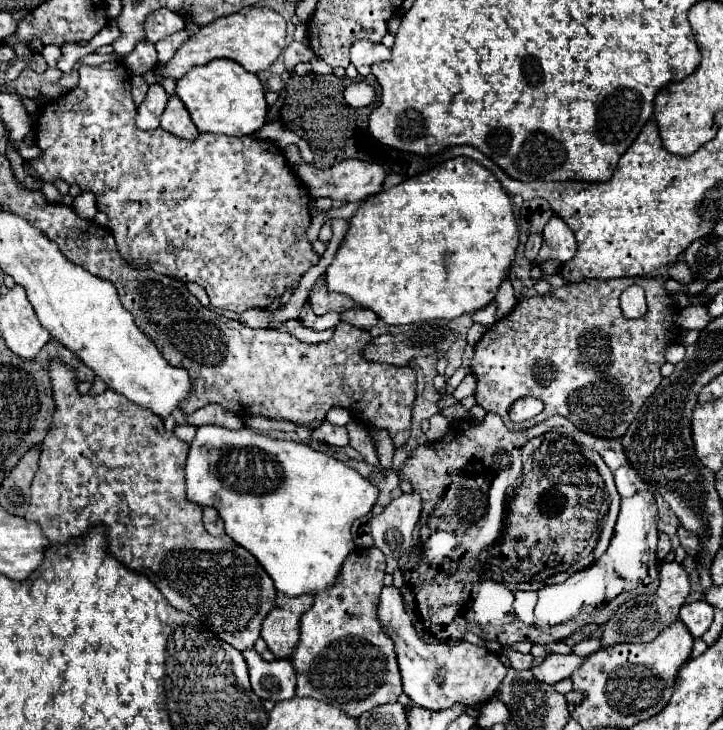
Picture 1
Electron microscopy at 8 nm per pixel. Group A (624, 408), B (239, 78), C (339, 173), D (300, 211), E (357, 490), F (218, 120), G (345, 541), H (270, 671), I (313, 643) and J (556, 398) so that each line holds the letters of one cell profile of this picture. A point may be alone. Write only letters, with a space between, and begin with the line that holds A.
A J
B F
C
D
E G
H
I

